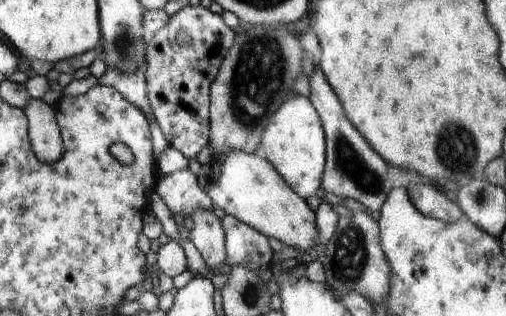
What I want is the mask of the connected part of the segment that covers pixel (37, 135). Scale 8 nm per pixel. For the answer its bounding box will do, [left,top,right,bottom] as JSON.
[23,98,64,165]

